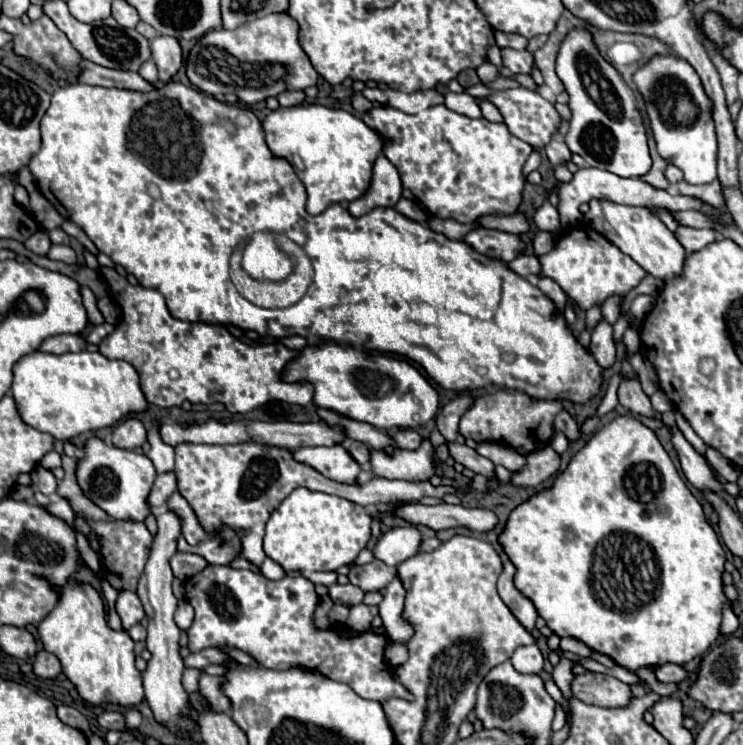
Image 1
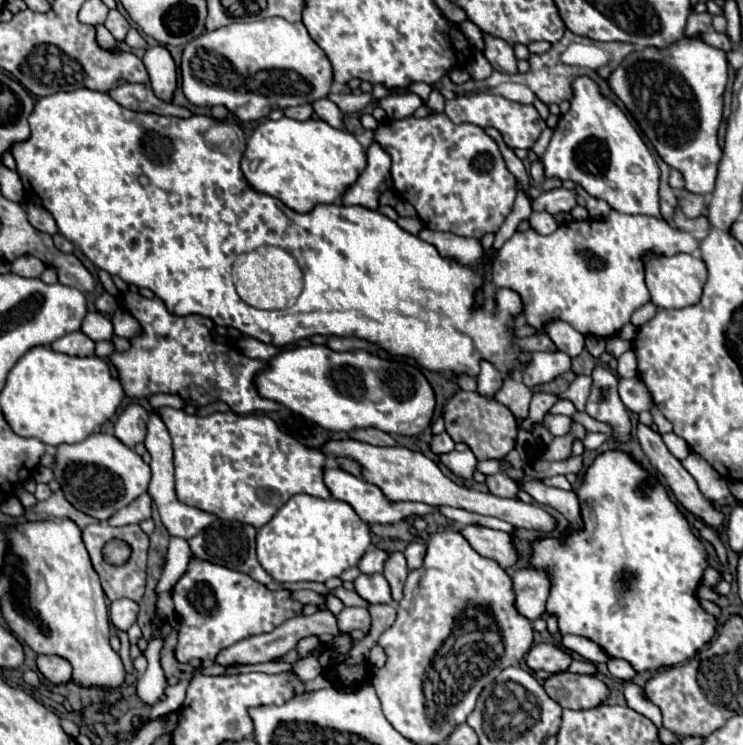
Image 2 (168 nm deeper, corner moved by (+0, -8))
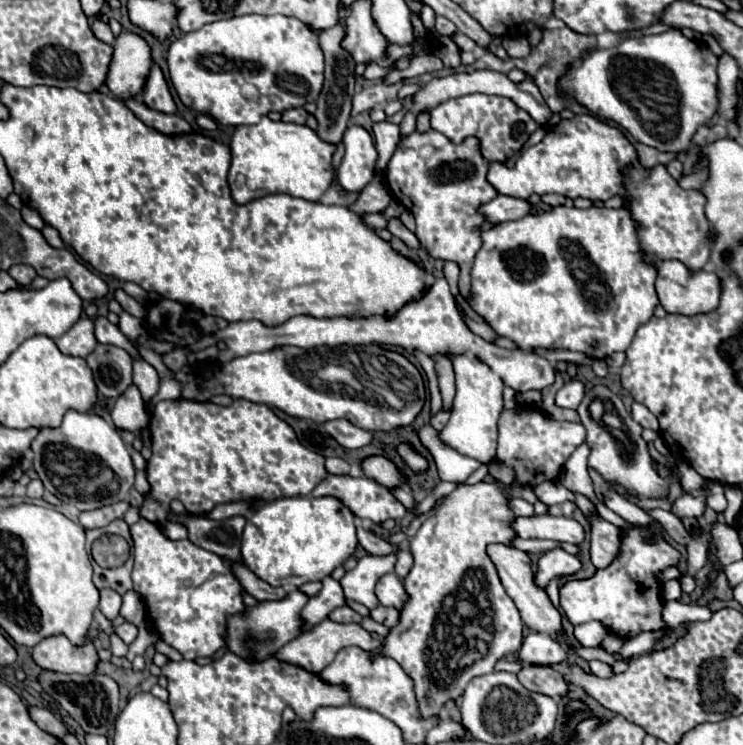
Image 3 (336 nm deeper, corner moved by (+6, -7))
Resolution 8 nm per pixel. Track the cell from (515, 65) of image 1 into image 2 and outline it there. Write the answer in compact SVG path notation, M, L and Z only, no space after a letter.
M485 34L485 52L483 54L485 54L485 58L489 60L489 64L497 72L505 72L505 74L515 74L517 72L515 52L501 38L491 38L489 34Z

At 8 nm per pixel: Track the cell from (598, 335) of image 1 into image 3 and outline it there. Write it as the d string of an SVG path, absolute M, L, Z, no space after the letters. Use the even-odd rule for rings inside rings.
M597 385L597 387L593 387L593 389L589 389L589 391L585 393L585 399L581 401L581 405L579 405L577 411L579 411L579 417L581 417L583 427L587 429L587 445L589 445L589 449L591 449L591 453L589 453L589 467L591 467L591 469L595 469L607 483L615 483L615 485L625 487L627 491L635 491L639 497L653 497L653 499L661 499L661 497L663 497L663 499L665 499L665 497L669 495L669 481L665 481L665 479L653 469L653 461L651 461L651 457L649 457L647 443L645 443L643 437L641 437L643 427L631 419L631 413L625 411L623 401L621 401L615 393L611 393L605 385ZM593 399L609 399L609 401L615 405L615 409L617 409L619 417L623 419L623 425L629 429L631 441L633 441L633 445L635 445L635 451L633 451L633 455L629 455L629 459L625 459L625 457L621 455L621 445L607 433L607 429L605 429L603 425L599 425L597 421L593 421L593 417L591 417L591 413L589 413L589 405L591 405Z

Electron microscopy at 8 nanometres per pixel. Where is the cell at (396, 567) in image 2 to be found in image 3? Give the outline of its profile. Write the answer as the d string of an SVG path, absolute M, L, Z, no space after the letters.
M357 527L357 539L359 539L359 545L371 555L387 555L393 551L393 545L389 545L387 541L383 541L381 537L377 537L375 533L363 527Z

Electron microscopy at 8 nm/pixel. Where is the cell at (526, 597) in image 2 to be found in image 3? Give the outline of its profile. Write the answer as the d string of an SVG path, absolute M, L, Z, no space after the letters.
M551 549L541 555L537 563L537 573L535 573L535 583L539 587L547 587L547 583L557 575L573 575L581 569L581 561L573 555L569 555L563 549Z

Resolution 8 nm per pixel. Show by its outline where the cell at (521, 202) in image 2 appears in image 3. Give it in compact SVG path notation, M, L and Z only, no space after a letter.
M575 115L573 119L563 119L557 127L551 127L539 145L521 151L511 169L503 163L489 163L487 181L499 195L517 199L527 199L533 193L557 193L571 199L589 197L593 201L607 201L625 191L621 169L635 161L637 153L633 145L617 127L593 115Z

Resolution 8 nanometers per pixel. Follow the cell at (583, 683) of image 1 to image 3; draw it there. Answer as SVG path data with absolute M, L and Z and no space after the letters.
M535 665L523 667L517 673L517 679L521 681L521 685L525 689L543 693L549 697L565 697L569 691L567 681L557 671L553 671L549 667L535 667Z

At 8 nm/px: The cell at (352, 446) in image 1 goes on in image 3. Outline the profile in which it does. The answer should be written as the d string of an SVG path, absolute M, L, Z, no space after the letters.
M331 457L331 459L325 461L325 469L327 469L327 473L333 473L333 475L347 475L349 463L339 459L339 457Z

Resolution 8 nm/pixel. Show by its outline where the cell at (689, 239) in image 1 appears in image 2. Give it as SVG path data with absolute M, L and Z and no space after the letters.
M617 210L605 220L571 220L559 226L553 234L541 236L533 228L527 232L515 232L499 250L497 260L493 262L493 284L517 290L525 304L525 318L531 326L543 332L543 326L551 320L565 320L575 330L587 334L595 334L601 338L613 336L621 330L623 324L629 322L633 310L649 302L649 290L643 280L643 252L655 254L693 254L699 248L699 240L689 232L669 226L665 220L657 220L651 216L627 216Z

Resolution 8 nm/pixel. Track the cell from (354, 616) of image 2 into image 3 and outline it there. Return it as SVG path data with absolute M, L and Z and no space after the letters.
M337 607L329 613L329 619L331 621L337 621L337 623L361 623L361 615L357 611L353 611L351 607Z

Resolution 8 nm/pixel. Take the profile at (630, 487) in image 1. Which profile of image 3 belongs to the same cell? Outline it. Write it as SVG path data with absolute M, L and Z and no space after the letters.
M639 527L631 531L623 529L619 557L607 569L599 569L595 577L585 581L581 579L567 581L567 585L561 589L559 595L561 595L561 607L573 625L597 619L611 633L617 633L627 639L635 637L641 631L653 631L663 627L661 619L663 599L657 573L671 565L677 565L679 551L673 549L663 539L657 539L657 543L649 543L647 533L651 533L649 527Z

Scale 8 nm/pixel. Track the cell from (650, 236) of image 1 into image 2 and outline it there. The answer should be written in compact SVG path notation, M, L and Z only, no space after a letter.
M645 254L645 282L651 292L651 302L659 308L685 308L699 302L703 284L707 280L707 268L701 258L695 258L691 254L675 254L675 256L663 256L663 254Z

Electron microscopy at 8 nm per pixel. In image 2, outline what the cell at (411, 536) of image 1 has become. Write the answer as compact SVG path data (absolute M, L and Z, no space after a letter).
M371 546L365 554L363 554L363 558L361 558L361 562L359 562L359 570L363 572L363 574L375 574L375 572L383 572L383 562L387 560L387 550L381 550L381 548L375 548L375 546Z

